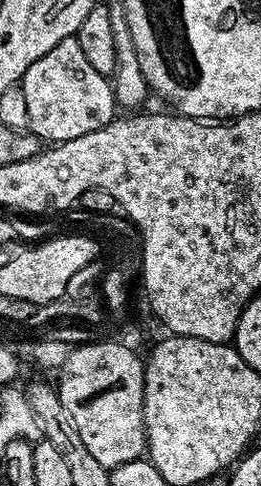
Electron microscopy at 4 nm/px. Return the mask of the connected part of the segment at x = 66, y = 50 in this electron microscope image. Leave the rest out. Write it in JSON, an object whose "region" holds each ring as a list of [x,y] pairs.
{"region":[[[77,36],[56,43],[48,55],[36,59],[22,76],[20,87],[28,106],[29,132],[46,143],[71,141],[80,135],[88,135],[88,131],[100,131],[100,127],[116,117],[111,78],[100,75],[100,71],[88,63]]]}

